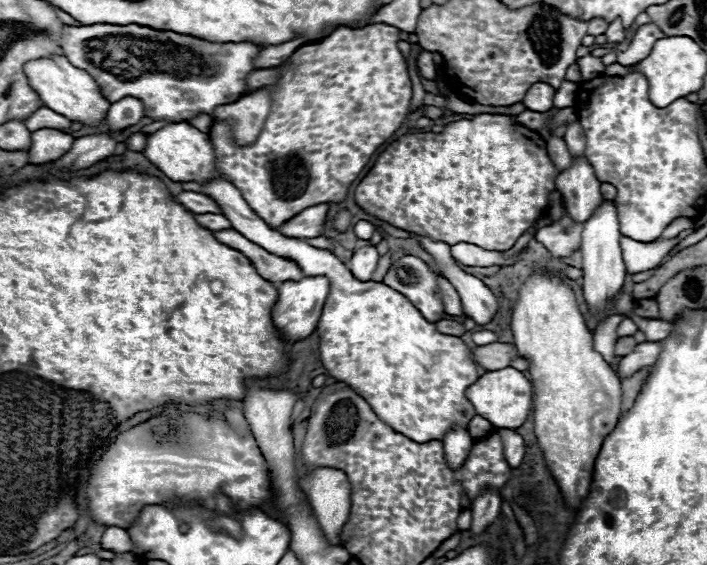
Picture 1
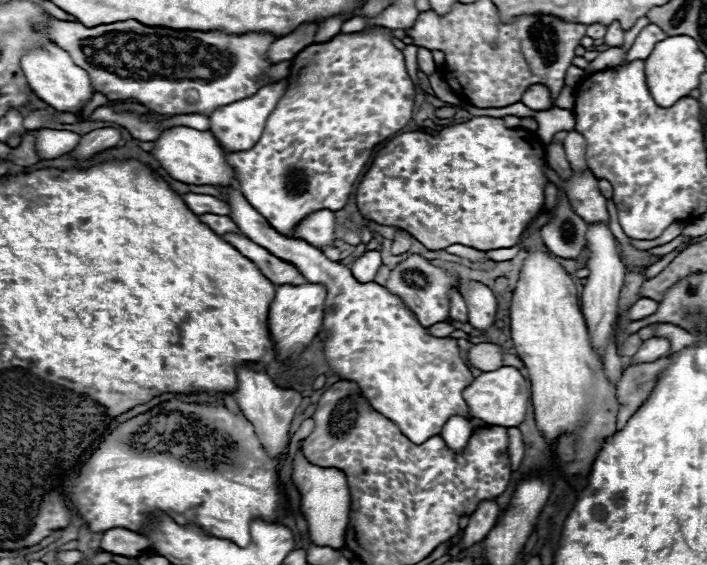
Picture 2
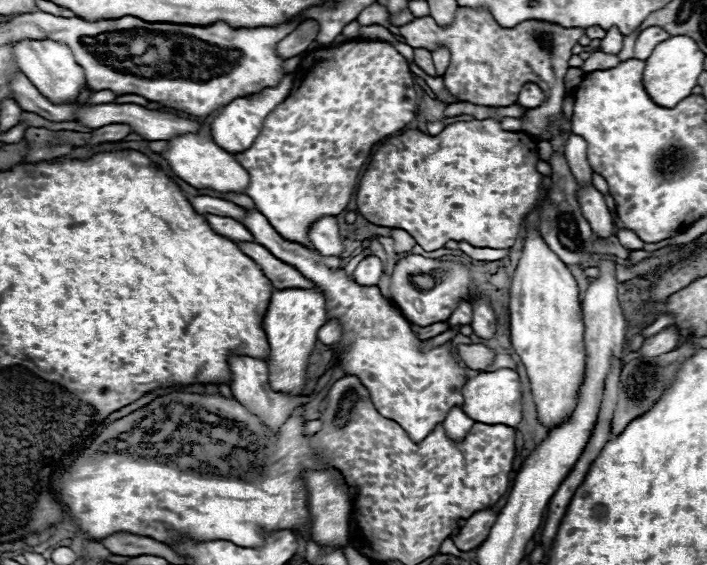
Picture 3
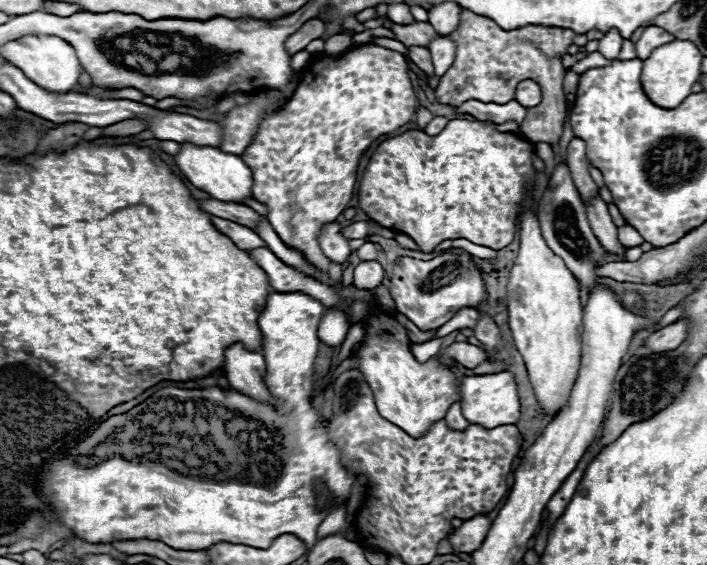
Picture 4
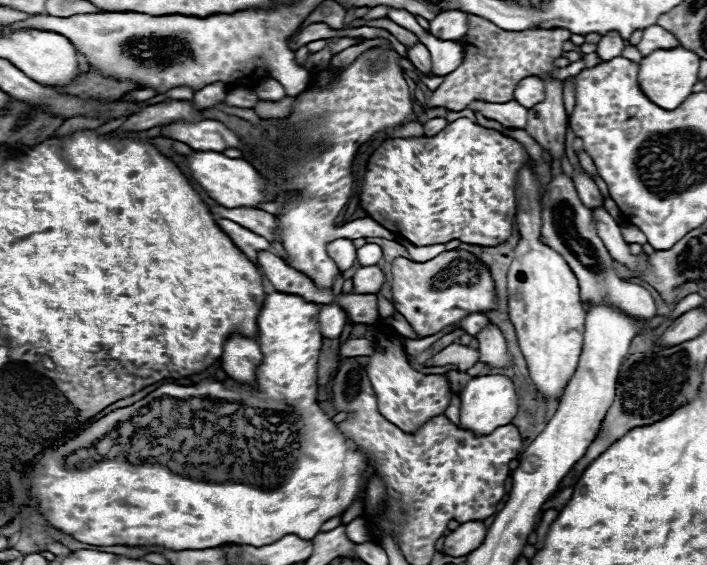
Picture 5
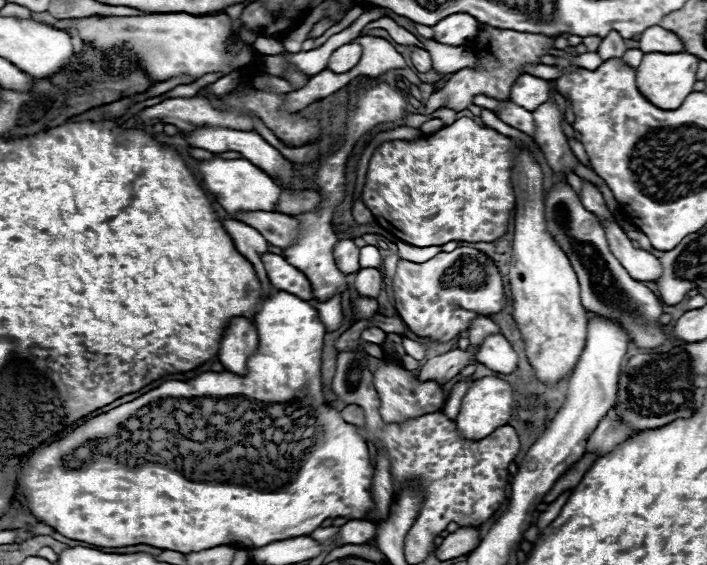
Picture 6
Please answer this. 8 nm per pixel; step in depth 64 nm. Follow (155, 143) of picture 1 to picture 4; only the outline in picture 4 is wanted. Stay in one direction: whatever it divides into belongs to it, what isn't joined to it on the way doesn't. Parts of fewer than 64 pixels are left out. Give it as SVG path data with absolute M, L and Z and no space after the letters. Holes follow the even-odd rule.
M180 142L180 150L174 156L174 162L186 180L190 180L196 188L208 192L212 198L218 198L222 202L240 202L244 198L252 198L252 174L240 156L226 154L220 148L212 146Z

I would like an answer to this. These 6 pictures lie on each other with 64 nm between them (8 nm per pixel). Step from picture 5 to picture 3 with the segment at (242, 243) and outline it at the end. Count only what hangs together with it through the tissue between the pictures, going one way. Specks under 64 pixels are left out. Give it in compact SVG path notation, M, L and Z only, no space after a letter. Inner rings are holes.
M204 214L204 218L208 220L208 224L212 226L214 232L236 240L236 242L254 242L252 234L234 218L224 218L224 216L214 216L214 214Z

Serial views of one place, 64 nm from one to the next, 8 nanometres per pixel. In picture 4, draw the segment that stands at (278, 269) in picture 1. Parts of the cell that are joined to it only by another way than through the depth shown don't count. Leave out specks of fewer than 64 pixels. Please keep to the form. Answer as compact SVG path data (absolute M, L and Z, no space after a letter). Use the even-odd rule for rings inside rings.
M252 248L252 250L248 250L248 254L268 274L270 286L276 292L304 292L304 294L310 294L312 298L318 298L326 306L340 302L340 298L334 294L334 290L330 286L316 282L310 276L304 276L302 272L298 272L292 266L286 266L268 248Z

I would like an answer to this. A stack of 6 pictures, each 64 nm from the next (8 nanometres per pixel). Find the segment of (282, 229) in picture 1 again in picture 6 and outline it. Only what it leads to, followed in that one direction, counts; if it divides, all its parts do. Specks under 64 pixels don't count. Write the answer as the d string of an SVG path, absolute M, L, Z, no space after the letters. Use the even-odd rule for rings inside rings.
M338 240L336 246L334 246L334 258L336 258L336 264L338 268L344 272L344 274L350 274L350 272L358 272L360 270L360 264L358 264L358 246L352 242L352 240Z

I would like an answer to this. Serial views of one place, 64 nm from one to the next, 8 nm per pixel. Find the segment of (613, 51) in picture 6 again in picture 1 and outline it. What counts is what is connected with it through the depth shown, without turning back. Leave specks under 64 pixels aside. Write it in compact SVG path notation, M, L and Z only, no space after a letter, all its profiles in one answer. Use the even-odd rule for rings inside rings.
M616 18L614 22L610 22L610 26L608 26L608 30L606 30L606 38L608 38L608 42L612 42L612 44L618 44L618 42L624 40L624 26L622 26L620 18Z

